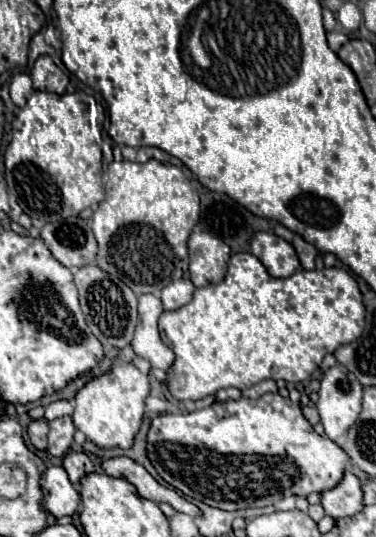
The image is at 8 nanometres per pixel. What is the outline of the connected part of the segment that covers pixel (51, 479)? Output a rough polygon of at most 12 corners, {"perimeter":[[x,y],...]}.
{"perimeter":[[62,467],[44,473],[44,509],[74,515],[80,493]]}

